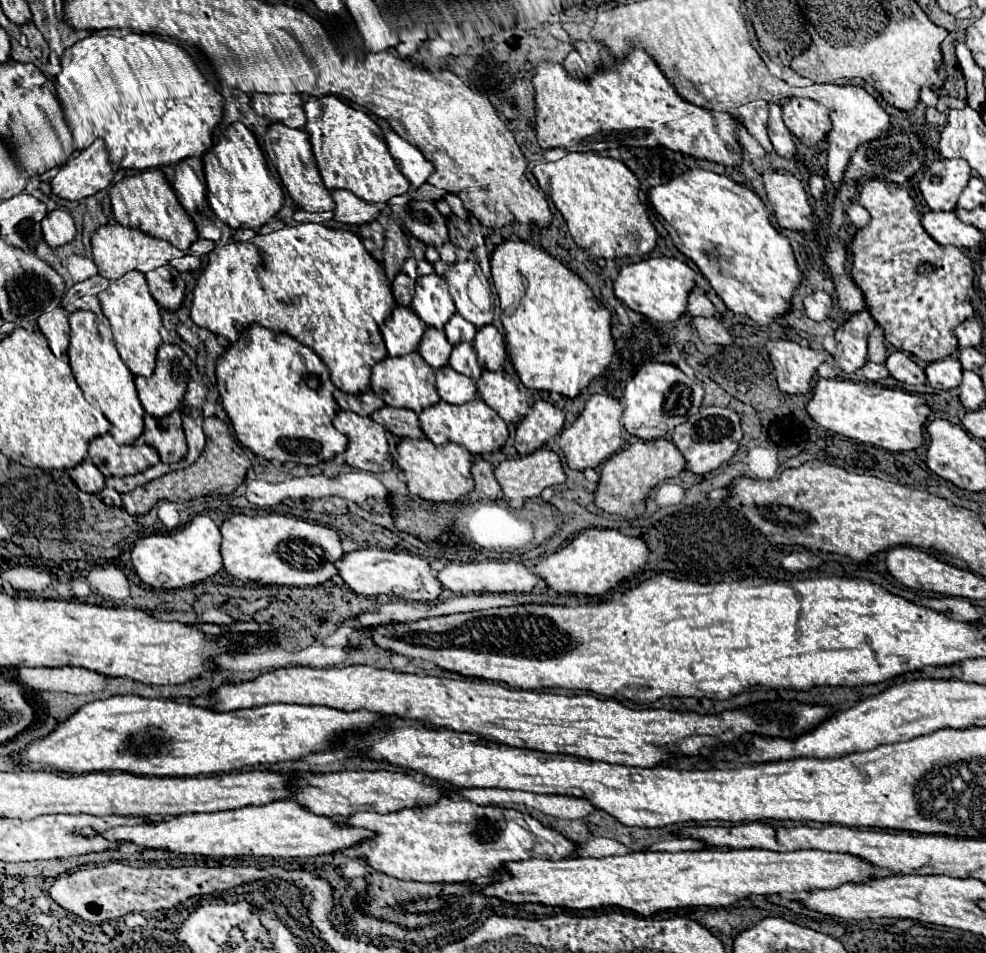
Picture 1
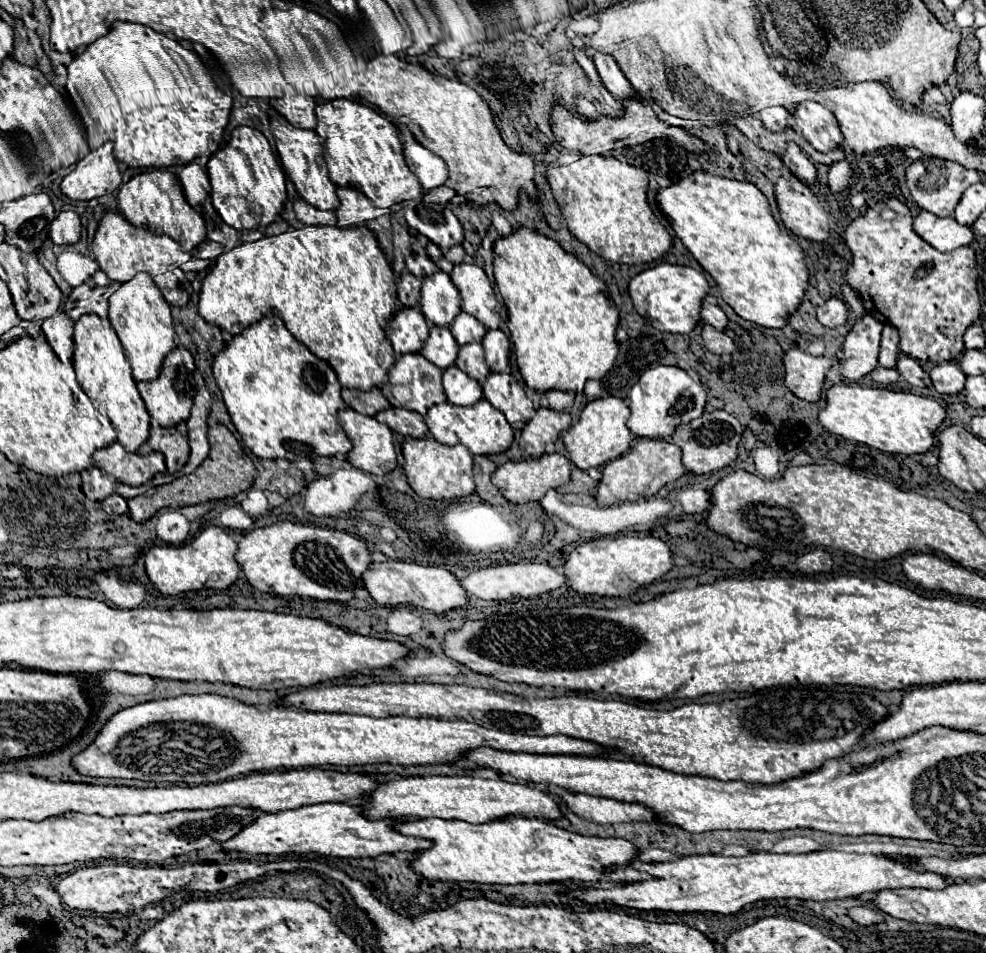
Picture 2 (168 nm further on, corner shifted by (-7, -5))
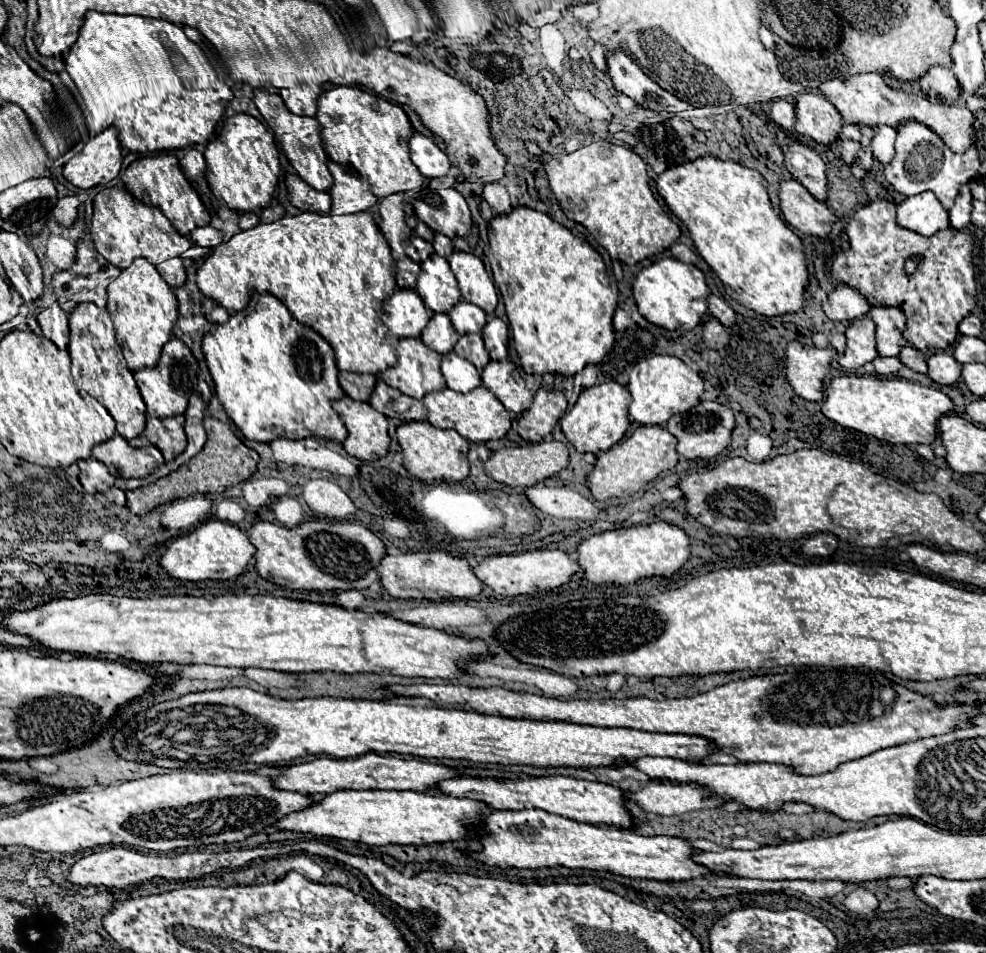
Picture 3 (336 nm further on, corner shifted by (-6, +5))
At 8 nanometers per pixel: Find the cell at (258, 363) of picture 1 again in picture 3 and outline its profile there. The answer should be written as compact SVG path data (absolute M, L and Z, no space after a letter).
M254 294L244 310L232 314L228 322L218 324L214 332L204 334L202 352L220 404L248 440L272 442L276 438L328 438L344 442L348 436L344 422L330 404L344 396L344 390L338 384L338 366L332 346L316 330L300 324L276 296Z

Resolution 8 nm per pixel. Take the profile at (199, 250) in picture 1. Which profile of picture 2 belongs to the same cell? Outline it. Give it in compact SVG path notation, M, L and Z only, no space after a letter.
M203 240L197 248L191 250L191 256L200 259L216 259L221 254L223 254L223 246L213 240Z

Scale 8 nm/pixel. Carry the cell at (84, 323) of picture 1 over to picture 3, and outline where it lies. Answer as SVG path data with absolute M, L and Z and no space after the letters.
M96 304L76 306L70 314L68 352L72 358L72 378L76 386L82 388L82 394L96 398L96 402L100 402L110 412L116 422L116 434L126 440L140 436L146 424L146 404L116 342L110 314L106 310L100 310Z

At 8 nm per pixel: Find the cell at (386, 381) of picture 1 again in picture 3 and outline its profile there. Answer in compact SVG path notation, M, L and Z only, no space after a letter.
M402 338L396 366L384 370L380 378L402 394L422 400L424 394L446 386L440 372L440 360L442 356L424 346L420 338Z

